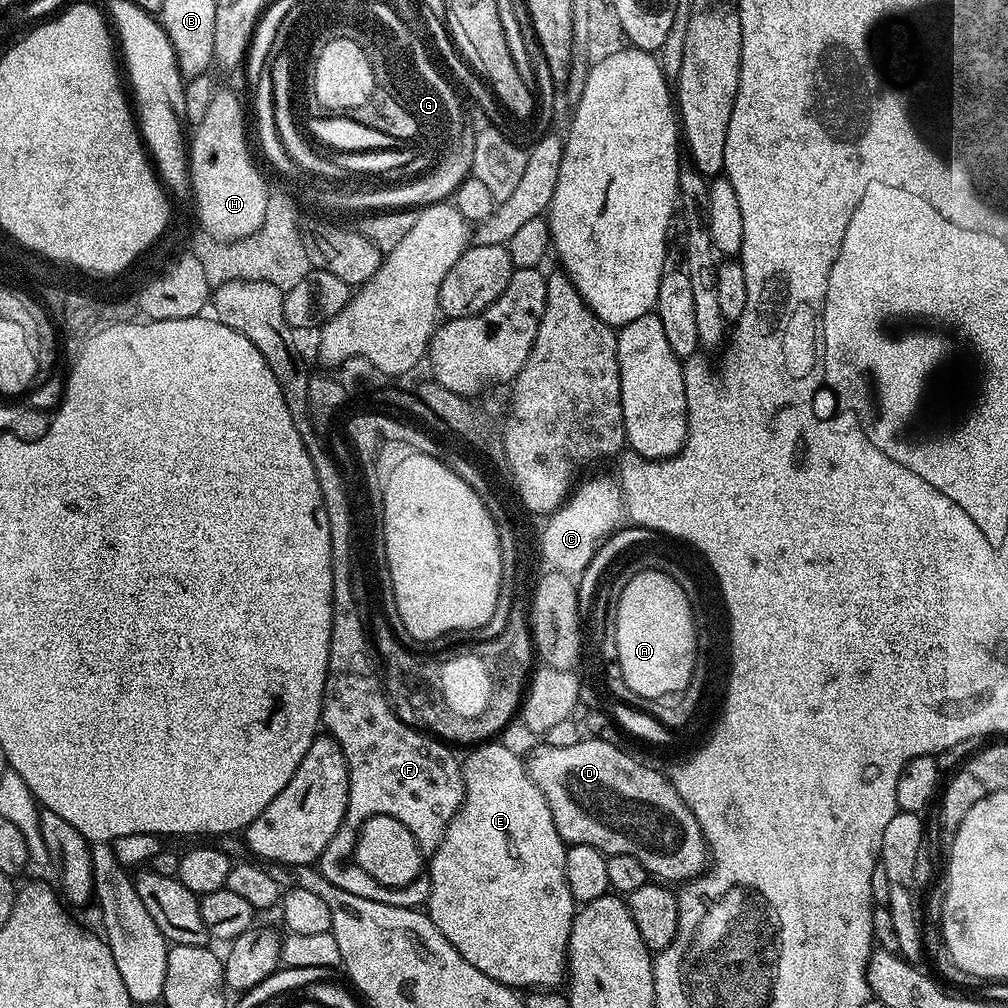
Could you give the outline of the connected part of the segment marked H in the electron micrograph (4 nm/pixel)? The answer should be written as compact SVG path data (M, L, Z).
M217 90L210 98L210 107L206 110L202 122L194 126L196 132L190 136L190 151L187 163L190 165L190 188L196 191L194 203L202 214L202 228L209 237L222 240L240 240L258 231L266 218L270 188L262 173L252 161L252 152L248 149L248 136L244 133L244 104L232 92Z

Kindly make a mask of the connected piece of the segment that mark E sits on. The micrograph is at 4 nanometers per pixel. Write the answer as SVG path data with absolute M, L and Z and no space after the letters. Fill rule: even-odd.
M484 742L479 746L473 747L472 752L463 761L462 767L464 769L464 806L460 809L455 820L452 821L452 825L448 827L447 834L444 835L444 841L441 842L439 846L436 847L435 852L432 853L430 857L430 863L432 865L427 865L426 868L426 878L430 882L430 890L428 891L428 898L426 901L426 911L429 918L434 922L434 926L438 926L438 930L442 930L442 934L456 947L458 954L462 954L462 958L466 958L466 962L470 962L470 966L478 966L478 970L482 970L482 974L486 974L490 978L494 978L500 984L507 984L509 988L513 990L556 990L565 983L566 980L566 965L568 963L568 939L570 938L570 930L572 929L572 920L576 916L578 911L578 901L570 894L570 886L566 882L566 854L568 853L568 848L562 837L558 834L558 830L554 826L554 818L552 817L552 811L550 806L546 802L546 798L542 794L542 790L532 781L531 776L528 774L528 770L525 761L520 760L520 756L512 748L507 748L504 744L496 744L497 742Z

